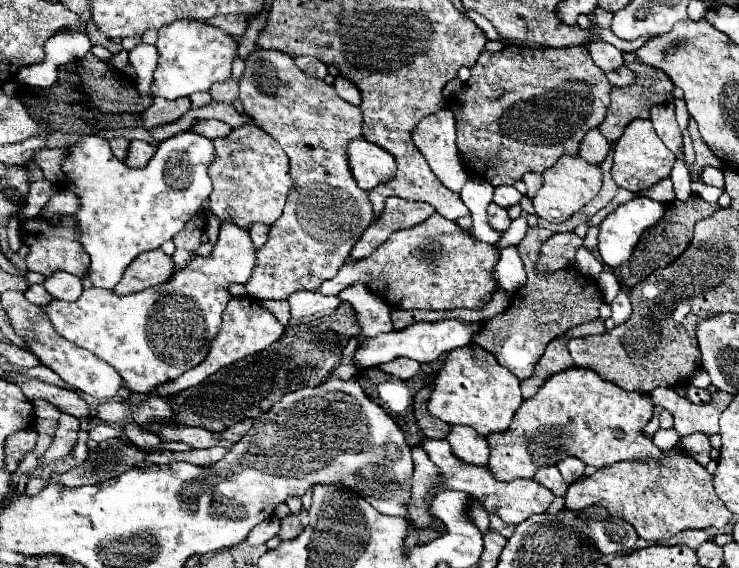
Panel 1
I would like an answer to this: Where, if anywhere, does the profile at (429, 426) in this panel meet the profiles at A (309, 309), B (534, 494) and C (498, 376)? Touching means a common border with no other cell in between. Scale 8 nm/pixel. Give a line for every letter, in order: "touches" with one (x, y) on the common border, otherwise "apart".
A: apart
B: touches (435, 438)
C: touches (431, 413)

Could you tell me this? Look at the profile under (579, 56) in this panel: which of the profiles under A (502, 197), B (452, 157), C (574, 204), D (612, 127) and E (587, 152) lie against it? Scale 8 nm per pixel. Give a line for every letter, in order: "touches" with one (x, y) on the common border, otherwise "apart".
A: touches (503, 184)
B: touches (455, 131)
C: touches (558, 159)
D: touches (608, 106)
E: touches (583, 137)

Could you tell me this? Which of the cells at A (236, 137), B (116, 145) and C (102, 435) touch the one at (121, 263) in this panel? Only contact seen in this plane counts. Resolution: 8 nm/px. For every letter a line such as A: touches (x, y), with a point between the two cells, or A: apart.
A: touches (208, 174)
B: touches (113, 153)
C: apart

